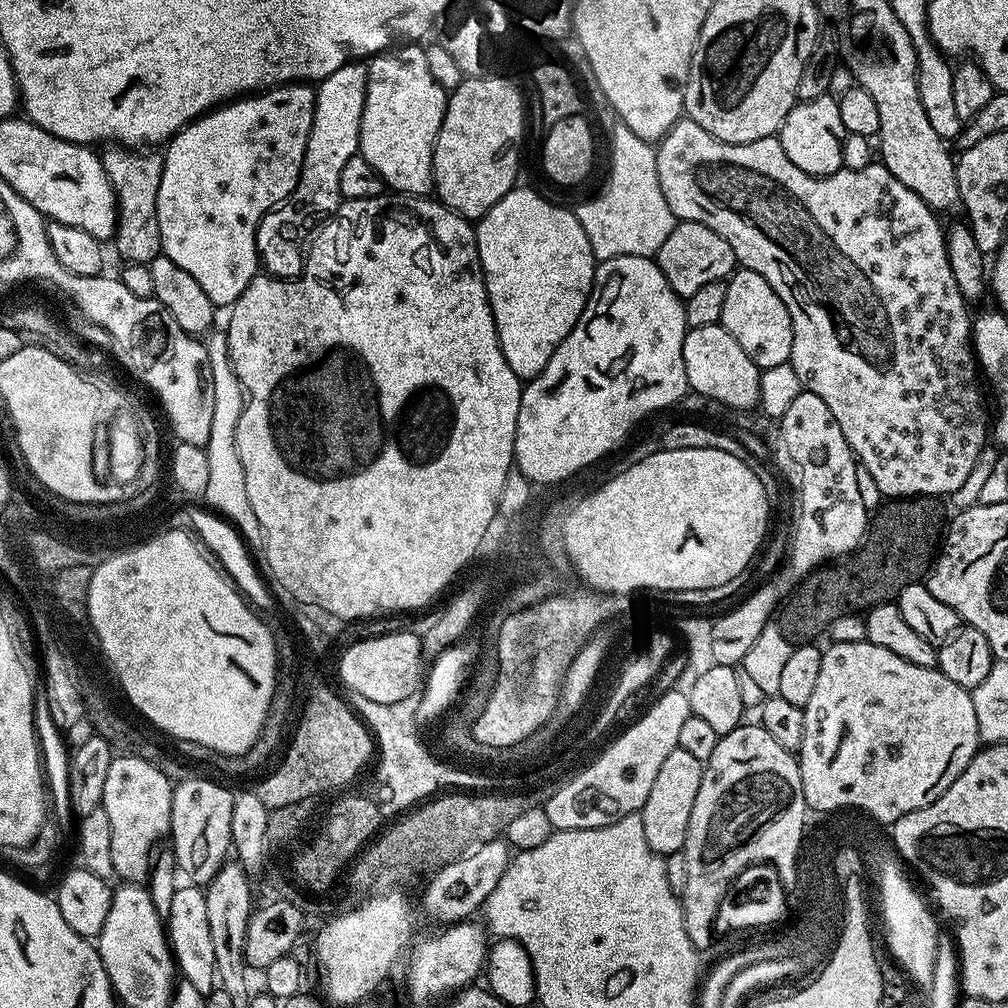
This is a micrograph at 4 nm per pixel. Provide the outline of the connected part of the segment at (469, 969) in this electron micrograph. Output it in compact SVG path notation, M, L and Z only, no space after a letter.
M476 922L441 927L436 930L440 932L413 946L412 957L408 960L408 996L414 1003L428 1004L431 1000L451 997L460 989L469 987L479 972L481 975L490 951L490 940L479 923L472 923Z

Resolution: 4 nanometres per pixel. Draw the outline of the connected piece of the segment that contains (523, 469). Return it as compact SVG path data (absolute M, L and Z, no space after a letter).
M619 256L618 258L599 261L596 265L596 277L592 283L592 293L574 326L574 330L570 330L570 334L558 346L558 350L554 350L554 358L550 358L550 362L546 362L546 370L542 370L523 385L520 393L520 405L518 406L518 426L516 427L514 450L512 451L515 467L519 468L520 472L533 485L556 484L559 480L568 480L575 472L580 472L583 468L590 467L595 460L602 459L611 448L618 447L627 438L628 431L643 416L648 416L651 412L660 412L663 408L678 403L684 395L689 395L686 362L682 354L684 335L688 329L684 300L672 289L670 282L666 282L666 274L662 274L662 270L656 265L653 257Z

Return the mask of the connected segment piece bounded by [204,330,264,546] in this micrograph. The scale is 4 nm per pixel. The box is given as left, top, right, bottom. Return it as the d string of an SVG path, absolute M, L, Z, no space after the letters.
M213 331L207 337L208 365L212 371L212 389L214 390L214 422L210 422L210 438L206 445L209 460L209 485L204 496L208 500L207 507L215 510L224 520L231 522L249 545L263 545L264 531L260 529L254 510L250 510L250 498L246 498L246 474L242 470L242 458L238 458L236 431L238 418L244 409L244 388L234 374L231 362L228 361L227 331Z

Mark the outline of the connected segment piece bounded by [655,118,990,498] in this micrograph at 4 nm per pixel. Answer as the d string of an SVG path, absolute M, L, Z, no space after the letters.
M681 118L658 141L655 150L658 182L677 221L702 222L702 226L710 226L710 230L722 234L722 238L730 242L739 267L754 270L754 274L762 274L762 278L770 282L774 294L782 298L786 310L790 310L794 326L794 346L790 363L794 374L798 374L801 385L807 391L816 392L818 398L826 402L830 414L834 414L834 422L838 422L846 442L852 447L853 456L859 464L868 469L882 496L951 497L952 492L958 490L962 482L966 482L970 470L973 470L974 464L978 462L979 452L989 443L990 416L984 413L984 396L980 393L981 381L978 379L976 353L972 346L969 305L958 290L958 282L954 282L954 274L950 274L950 262L944 245L945 229L942 224L940 228L939 222L936 221L937 213L933 208L922 202L922 198L918 198L914 190L902 186L902 182L898 182L898 178L894 178L894 174L890 174L890 170L880 162L868 164L862 170L841 167L839 172L829 176L815 177L806 174L798 170L798 166L794 166L790 158L786 158L786 150L782 150L782 142L776 136L758 138L745 144L731 144L714 138L709 132L702 130L698 122Z

